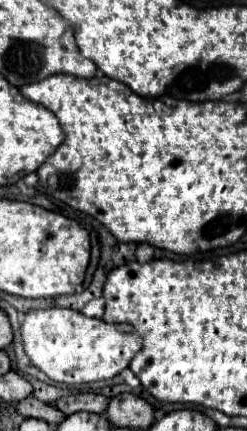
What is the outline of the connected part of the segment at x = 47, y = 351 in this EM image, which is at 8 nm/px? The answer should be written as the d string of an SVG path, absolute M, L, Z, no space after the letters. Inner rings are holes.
M70 308L30 310L22 322L24 350L50 380L62 384L82 384L108 380L128 368L130 360L142 348L142 336L130 324L108 324L100 318L88 318Z

